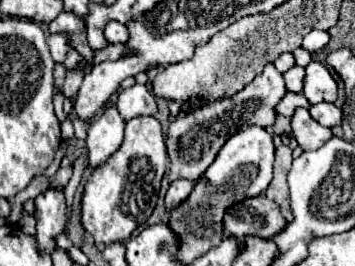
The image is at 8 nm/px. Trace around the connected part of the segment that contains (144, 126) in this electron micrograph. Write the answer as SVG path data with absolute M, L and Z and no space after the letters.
M136 116L128 120L128 128L124 134L122 146L98 168L92 170L84 184L84 194L80 202L80 222L86 232L90 232L96 240L96 244L112 244L112 242L124 242L130 238L130 234L150 218L160 190L160 180L166 170L166 146L164 146L164 132L160 122L154 116Z

